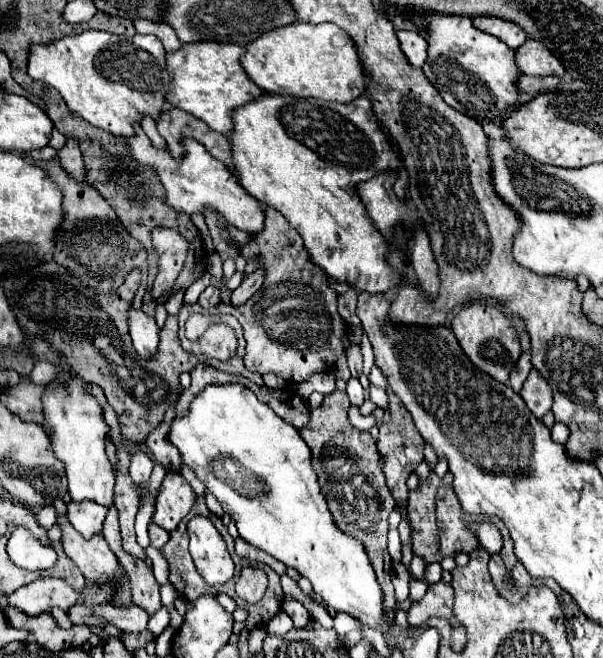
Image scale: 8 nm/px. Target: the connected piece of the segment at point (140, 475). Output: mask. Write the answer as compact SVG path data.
M139 451L139 453L133 453L131 455L131 479L135 483L147 483L149 477L151 477L151 469L153 469L153 461L147 453Z

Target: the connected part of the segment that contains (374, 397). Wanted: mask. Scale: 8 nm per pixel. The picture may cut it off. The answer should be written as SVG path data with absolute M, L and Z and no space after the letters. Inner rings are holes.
M370 384L370 399L384 411L388 411L388 395L385 389L376 387L373 384Z

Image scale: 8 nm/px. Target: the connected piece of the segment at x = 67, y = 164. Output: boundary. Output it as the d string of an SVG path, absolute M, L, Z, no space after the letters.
M67 137L65 145L57 151L59 155L59 165L63 165L63 169L75 177L75 181L83 181L85 183L85 165L83 165L83 155L79 149L77 141L71 141Z

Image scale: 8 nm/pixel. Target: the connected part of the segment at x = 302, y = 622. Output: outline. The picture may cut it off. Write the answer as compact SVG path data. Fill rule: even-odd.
M285 599L283 601L283 611L287 611L287 615L293 619L295 627L305 627L309 623L309 619L311 619L305 605L295 601L295 599Z

